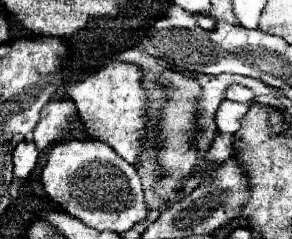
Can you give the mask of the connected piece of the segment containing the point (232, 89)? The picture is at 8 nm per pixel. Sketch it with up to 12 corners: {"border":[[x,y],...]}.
{"border":[[241,84],[227,88],[227,100],[253,104],[255,94]]}

